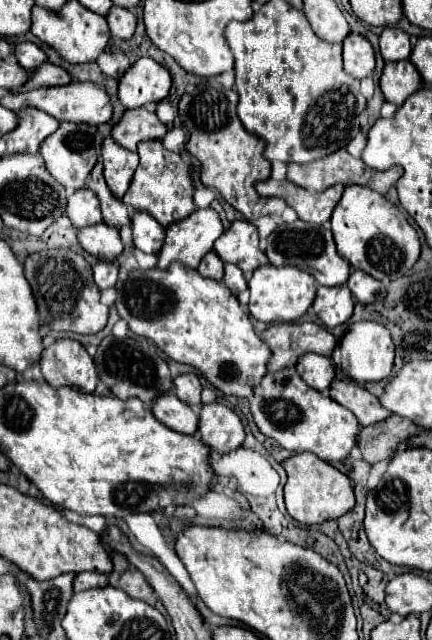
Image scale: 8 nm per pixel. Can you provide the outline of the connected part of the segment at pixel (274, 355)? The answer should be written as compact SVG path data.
M315 322L273 324L263 330L261 340L271 350L271 358L267 362L269 372L279 372L287 366L295 366L297 358L307 352L327 356L337 346L337 338Z

